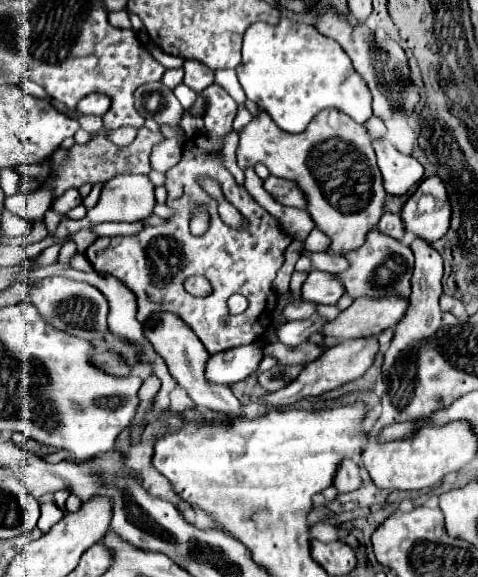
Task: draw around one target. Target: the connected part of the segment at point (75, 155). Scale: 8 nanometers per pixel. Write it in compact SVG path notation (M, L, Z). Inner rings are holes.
M141 128L137 132L137 138L127 146L127 148L117 148L113 146L107 138L105 138L105 130L103 134L93 136L93 140L85 146L75 144L69 150L69 158L67 162L57 170L57 174L53 176L53 192L55 196L61 196L67 188L81 188L85 182L95 184L95 182L107 182L119 174L149 174L151 172L151 152L153 146L157 146L163 140L161 134L157 132L149 132L147 128Z

